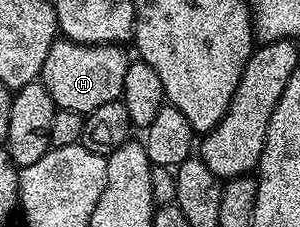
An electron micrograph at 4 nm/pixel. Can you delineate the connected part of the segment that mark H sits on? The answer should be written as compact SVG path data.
M65 36L55 40L48 48L40 75L40 81L44 88L48 88L48 96L52 96L55 107L85 116L100 108L100 104L119 101L124 88L124 76L128 76L131 64L131 59L126 58L122 50L125 49L118 44L89 46Z

